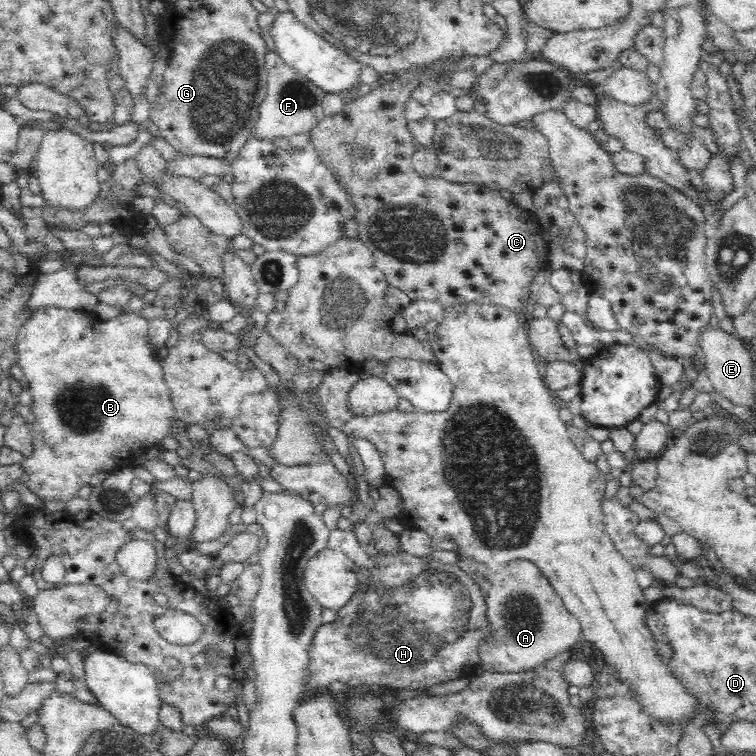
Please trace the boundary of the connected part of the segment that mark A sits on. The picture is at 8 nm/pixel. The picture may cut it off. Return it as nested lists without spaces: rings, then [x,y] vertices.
[[[458,556],[456,564],[475,579],[487,600],[487,617],[493,628],[493,637],[489,641],[482,641],[479,646],[480,666],[484,671],[520,672],[536,668],[560,652],[575,651],[577,654],[578,642],[581,637],[581,622],[566,609],[562,598],[534,563],[518,560],[492,570],[482,563]]]

